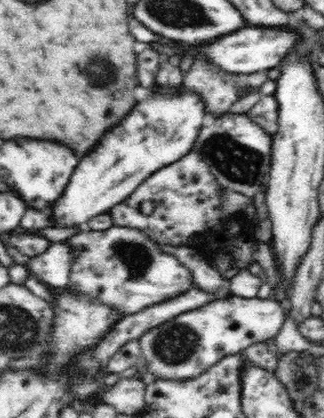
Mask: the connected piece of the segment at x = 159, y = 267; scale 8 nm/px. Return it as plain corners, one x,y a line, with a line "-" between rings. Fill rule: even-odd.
112,226
106,231
81,231
60,243
71,246
71,256
77,257
71,265
68,289
97,297
123,315
137,313
193,287
191,271
175,256
161,252
153,239
137,229

